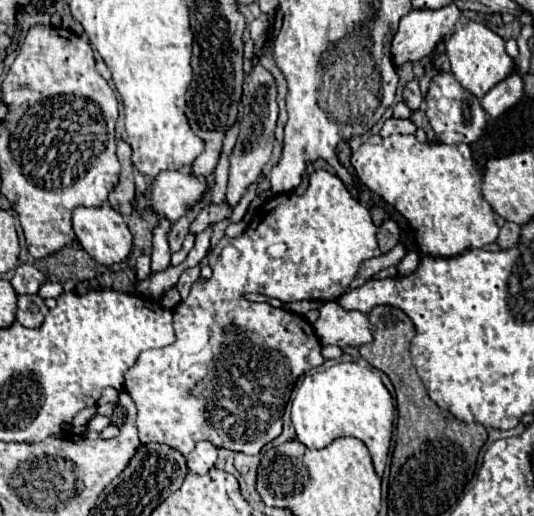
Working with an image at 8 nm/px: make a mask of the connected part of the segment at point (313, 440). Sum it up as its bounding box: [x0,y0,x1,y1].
[291,354,393,476]

